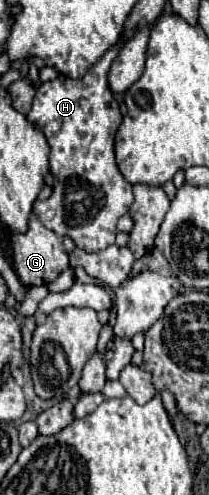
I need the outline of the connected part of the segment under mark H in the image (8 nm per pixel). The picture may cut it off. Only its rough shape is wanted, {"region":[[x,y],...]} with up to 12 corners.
{"region":[[113,45],[81,79],[41,83],[27,119],[49,143],[39,221],[101,251],[133,185],[115,163]]}

